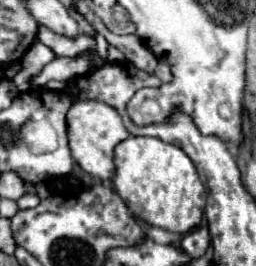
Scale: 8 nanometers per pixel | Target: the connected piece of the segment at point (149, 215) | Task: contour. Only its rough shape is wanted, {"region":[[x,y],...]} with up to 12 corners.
{"region":[[156,137],[114,149],[112,185],[142,221],[188,233],[204,215],[190,157]]}

